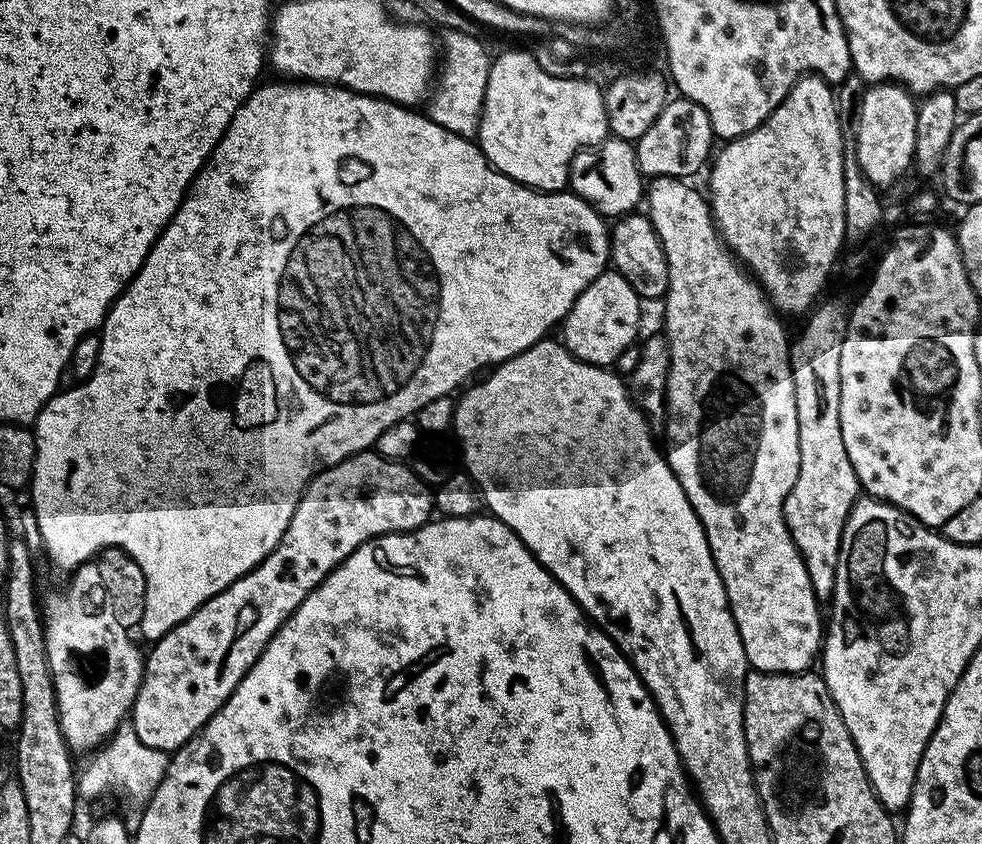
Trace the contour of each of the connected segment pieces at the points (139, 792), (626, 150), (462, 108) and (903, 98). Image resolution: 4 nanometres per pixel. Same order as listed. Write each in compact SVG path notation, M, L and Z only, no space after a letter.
M125 722L112 733L103 746L96 749L92 760L83 769L79 769L76 778L76 790L81 797L96 800L107 792L121 792L128 800L133 800L137 806L147 804L149 798L158 790L162 778L168 769L169 753L159 752L146 746L134 734L131 723Z
M609 138L603 140L594 148L586 148L577 154L572 160L572 165L568 171L568 182L571 191L580 196L585 204L591 204L596 211L605 218L619 218L635 213L636 203L641 203L642 197L646 192L645 177L640 175L640 167L636 161L636 149L629 141Z
M445 31L444 36L444 65L440 68L440 77L436 80L436 89L432 92L432 101L428 104L426 115L438 126L445 128L447 132L454 132L457 136L472 138L477 135L480 126L480 111L484 108L484 95L486 94L486 82L488 81L488 69L490 67L490 55L484 49L484 44L478 37L472 36L471 31L458 32Z
M895 82L873 84L867 90L869 92L865 91L858 101L854 151L858 166L862 166L868 181L883 186L894 183L907 168L913 167L916 155L914 134L918 104L913 93Z

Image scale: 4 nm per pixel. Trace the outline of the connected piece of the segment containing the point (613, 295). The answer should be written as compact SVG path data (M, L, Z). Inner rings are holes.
M606 270L574 302L568 315L562 321L564 337L562 343L573 356L588 364L601 366L615 365L618 354L622 350L633 347L637 343L636 331L640 328L640 307L642 301L636 291L614 270Z

